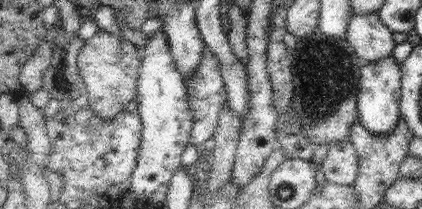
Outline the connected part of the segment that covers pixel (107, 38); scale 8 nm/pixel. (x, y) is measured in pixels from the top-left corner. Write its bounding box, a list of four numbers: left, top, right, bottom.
[77,29,141,120]

